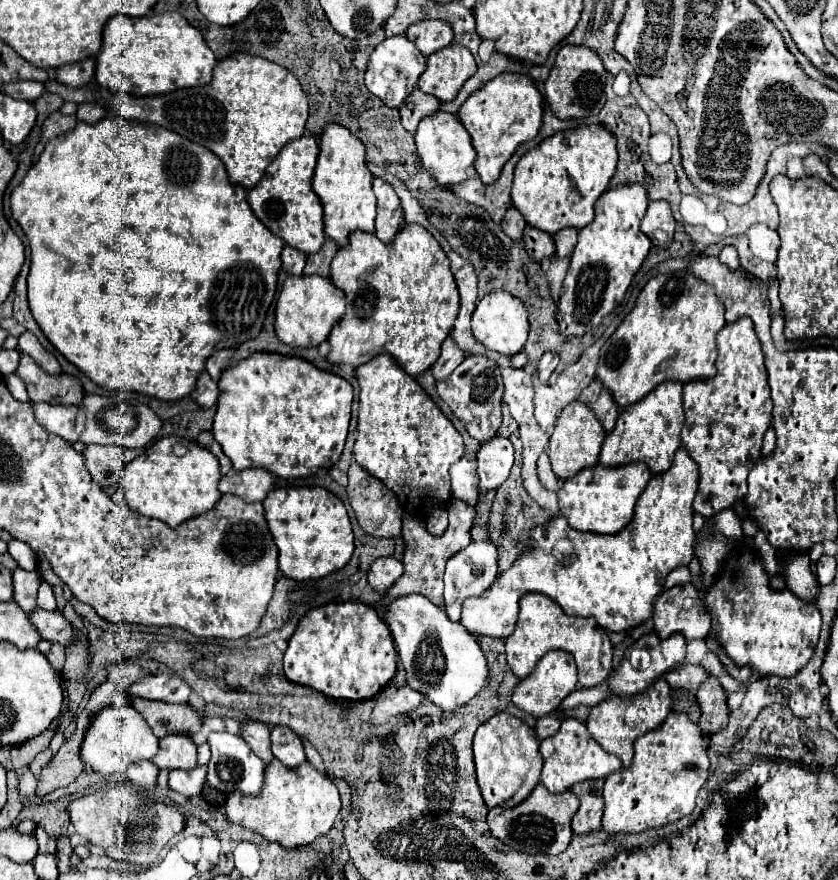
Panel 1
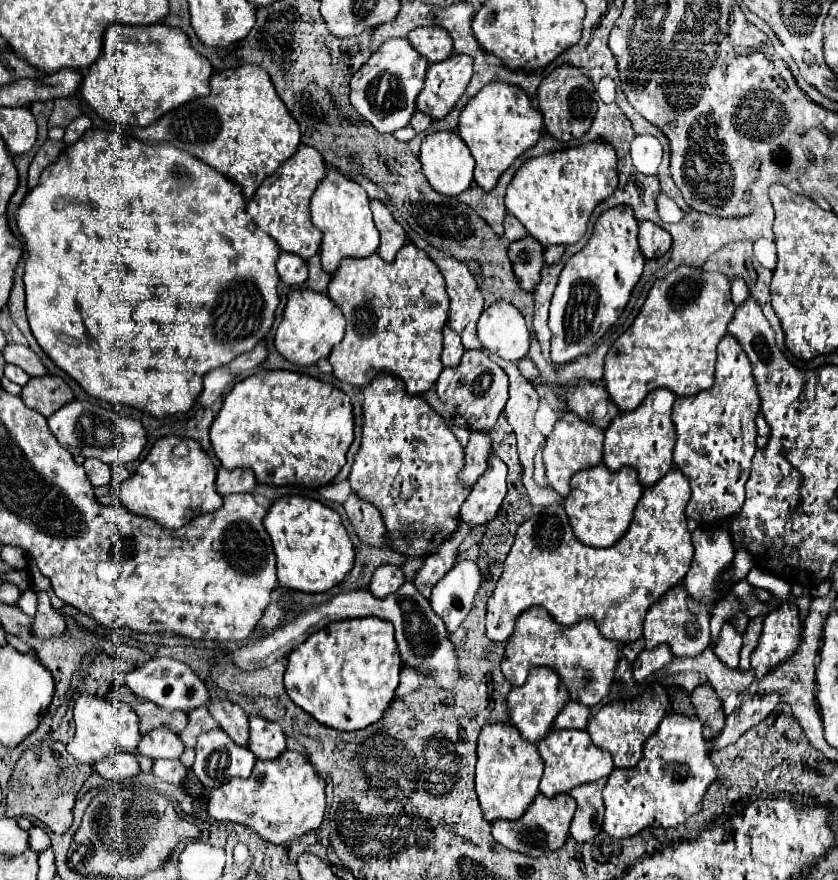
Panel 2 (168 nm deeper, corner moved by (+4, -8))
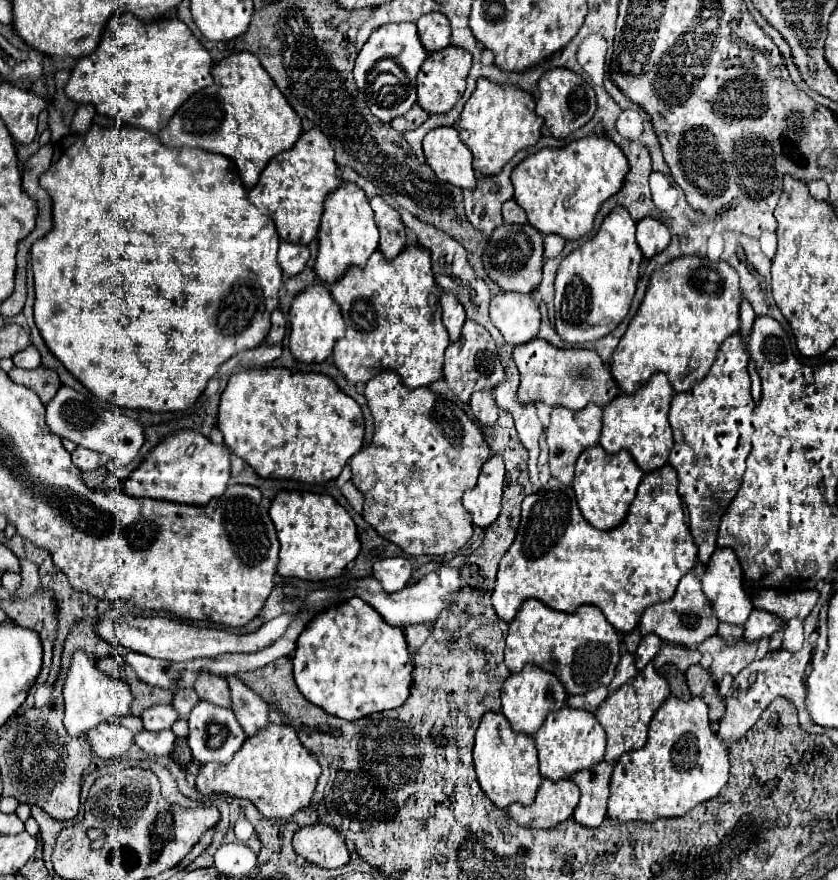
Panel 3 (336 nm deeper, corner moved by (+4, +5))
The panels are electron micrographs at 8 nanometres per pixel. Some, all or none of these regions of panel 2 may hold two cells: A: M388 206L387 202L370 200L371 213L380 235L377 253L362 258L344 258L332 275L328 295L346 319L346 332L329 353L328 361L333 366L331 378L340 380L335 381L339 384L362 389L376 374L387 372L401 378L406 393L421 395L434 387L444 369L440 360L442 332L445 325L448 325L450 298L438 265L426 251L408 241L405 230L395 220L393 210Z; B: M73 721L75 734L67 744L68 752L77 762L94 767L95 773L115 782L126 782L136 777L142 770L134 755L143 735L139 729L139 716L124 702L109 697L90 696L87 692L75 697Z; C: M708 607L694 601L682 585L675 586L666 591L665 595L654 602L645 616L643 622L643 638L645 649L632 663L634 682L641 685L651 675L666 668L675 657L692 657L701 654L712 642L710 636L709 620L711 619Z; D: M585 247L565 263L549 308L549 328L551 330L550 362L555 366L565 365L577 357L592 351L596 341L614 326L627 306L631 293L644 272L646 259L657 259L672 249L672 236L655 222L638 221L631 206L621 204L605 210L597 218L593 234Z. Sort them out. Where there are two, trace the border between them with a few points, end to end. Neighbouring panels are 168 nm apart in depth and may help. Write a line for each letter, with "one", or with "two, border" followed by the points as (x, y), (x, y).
A: two, border (408, 242), (396, 252), (392, 261), (382, 259), (378, 252)
B: two, border (133, 754), (114, 752), (100, 760), (94, 767)
C: two, border (646, 648), (666, 644), (675, 656)
D: two, border (639, 221), (637, 224), (637, 242), (638, 248), (645, 259)

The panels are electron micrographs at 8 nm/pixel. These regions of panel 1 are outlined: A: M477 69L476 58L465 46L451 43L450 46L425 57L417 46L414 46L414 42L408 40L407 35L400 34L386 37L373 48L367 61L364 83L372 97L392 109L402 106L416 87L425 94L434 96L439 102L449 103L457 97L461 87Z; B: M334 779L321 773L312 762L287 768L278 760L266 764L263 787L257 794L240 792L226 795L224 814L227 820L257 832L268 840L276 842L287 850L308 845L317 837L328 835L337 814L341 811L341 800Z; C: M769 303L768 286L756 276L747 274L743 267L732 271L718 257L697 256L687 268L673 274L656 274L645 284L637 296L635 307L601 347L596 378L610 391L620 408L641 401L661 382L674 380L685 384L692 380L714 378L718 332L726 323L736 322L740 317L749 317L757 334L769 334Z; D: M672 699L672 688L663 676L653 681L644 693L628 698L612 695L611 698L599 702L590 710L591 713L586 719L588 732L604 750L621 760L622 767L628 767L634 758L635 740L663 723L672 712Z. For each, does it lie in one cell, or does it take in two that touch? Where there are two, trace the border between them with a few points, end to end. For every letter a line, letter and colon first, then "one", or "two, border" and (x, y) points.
A: two, border (427, 57), (424, 71), (418, 77), (418, 86)
B: one
C: two, border (686, 268), (713, 287), (716, 297), (725, 310), (724, 319), (726, 322)
D: one

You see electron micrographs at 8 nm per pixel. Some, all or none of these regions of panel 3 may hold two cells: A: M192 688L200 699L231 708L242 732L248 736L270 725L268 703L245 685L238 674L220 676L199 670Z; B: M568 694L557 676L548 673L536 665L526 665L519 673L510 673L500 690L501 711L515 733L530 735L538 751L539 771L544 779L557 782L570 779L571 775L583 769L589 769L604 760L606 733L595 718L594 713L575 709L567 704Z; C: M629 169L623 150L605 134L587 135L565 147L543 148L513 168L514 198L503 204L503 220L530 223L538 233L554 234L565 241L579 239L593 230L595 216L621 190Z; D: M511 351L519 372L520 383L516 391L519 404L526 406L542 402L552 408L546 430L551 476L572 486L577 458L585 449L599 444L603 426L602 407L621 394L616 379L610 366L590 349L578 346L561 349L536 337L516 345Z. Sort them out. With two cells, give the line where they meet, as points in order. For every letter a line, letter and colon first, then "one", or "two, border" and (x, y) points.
A: two, border (224, 676), (223, 678), (228, 685), (230, 707)
B: two, border (566, 704), (550, 712), (533, 736)
C: two, border (514, 197), (518, 206), (526, 214), (528, 222)
D: two, border (552, 408), (554, 406), (564, 406), (577, 410), (590, 403), (597, 404), (601, 408)

